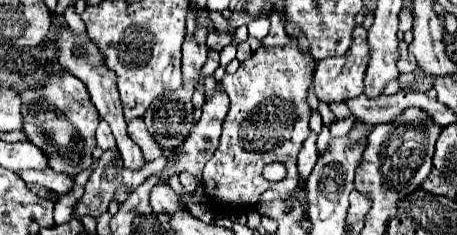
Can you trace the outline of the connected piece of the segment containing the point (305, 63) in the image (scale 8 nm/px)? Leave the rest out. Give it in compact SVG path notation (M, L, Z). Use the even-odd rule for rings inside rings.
M290 37L290 43L284 47L258 47L250 59L242 61L236 73L226 73L222 77L224 91L230 97L230 111L224 119L224 129L220 135L220 145L214 157L206 163L202 171L204 191L210 203L210 209L218 213L232 213L244 211L248 207L256 207L260 203L260 195L268 189L290 193L298 187L298 171L296 171L296 157L308 137L308 119L312 115L308 105L308 89L312 85L316 59L310 53L304 53L296 41ZM274 161L282 161L288 167L288 177L280 183L270 183L262 177L262 167Z

